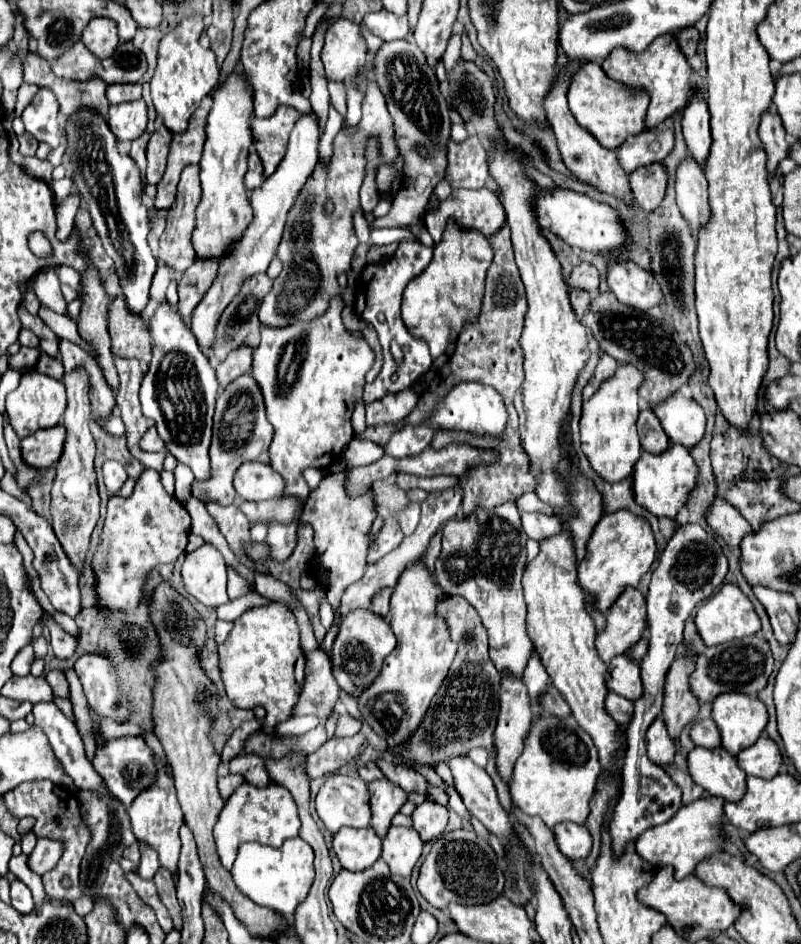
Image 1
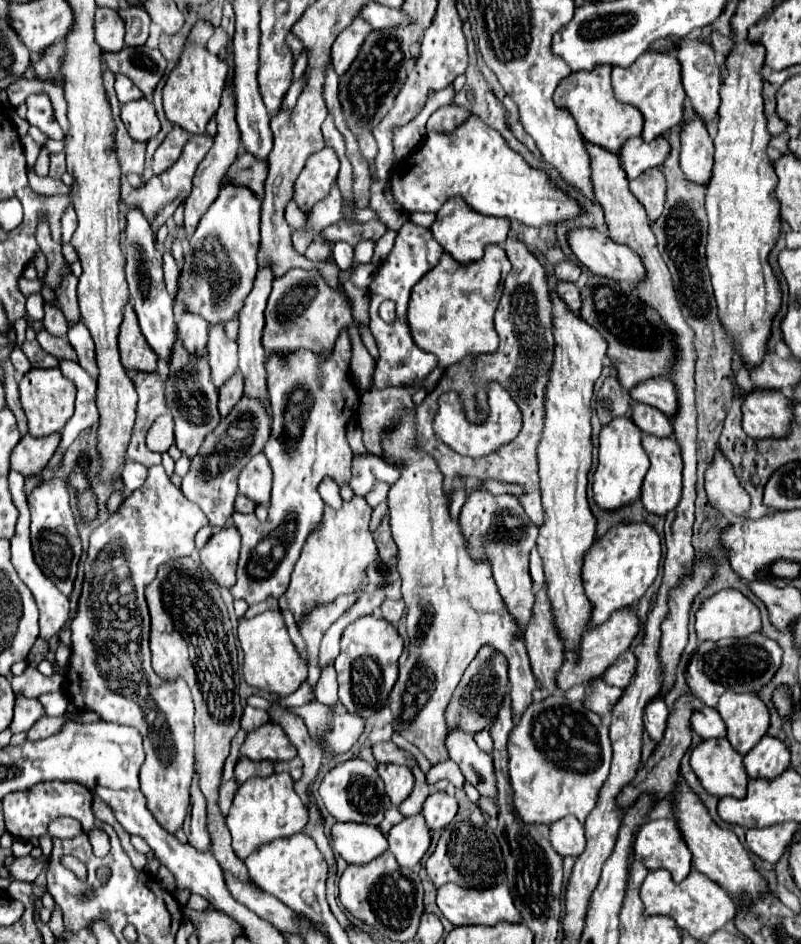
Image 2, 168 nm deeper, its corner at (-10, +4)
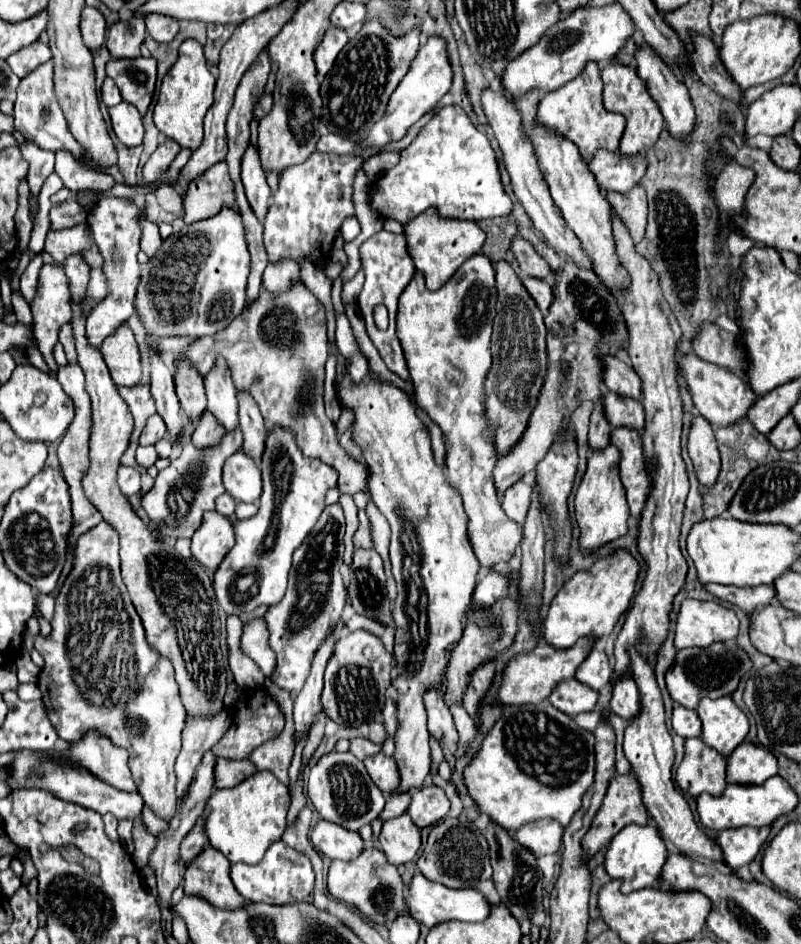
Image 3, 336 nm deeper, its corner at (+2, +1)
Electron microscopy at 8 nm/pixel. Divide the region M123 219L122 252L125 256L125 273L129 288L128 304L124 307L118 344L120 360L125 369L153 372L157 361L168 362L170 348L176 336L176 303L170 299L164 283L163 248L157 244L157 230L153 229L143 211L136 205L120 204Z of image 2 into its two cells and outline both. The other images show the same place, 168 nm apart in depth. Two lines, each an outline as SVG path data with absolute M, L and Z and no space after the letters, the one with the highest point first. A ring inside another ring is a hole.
M120 204L120 216L123 219L122 252L125 256L125 273L129 288L129 304L134 308L142 335L152 347L158 360L168 362L170 348L176 336L177 313L173 315L176 303L170 299L164 283L163 248L157 244L157 230L153 229L143 211L136 205Z
M128 303L124 307L123 320L118 336L120 360L125 369L153 372L158 368L157 354L142 335L138 317Z

